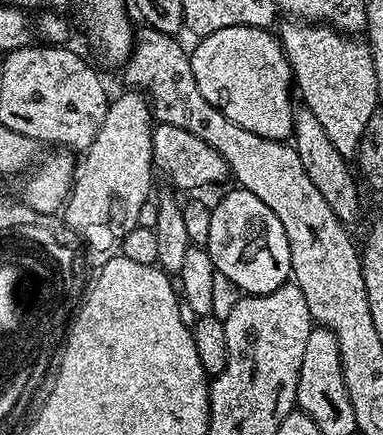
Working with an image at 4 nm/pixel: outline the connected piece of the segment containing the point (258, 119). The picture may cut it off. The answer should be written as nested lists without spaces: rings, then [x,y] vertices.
[[[227,26],[227,30],[215,30],[215,34],[200,37],[196,43],[191,48],[189,61],[203,98],[207,98],[207,102],[211,102],[215,110],[231,118],[235,126],[243,126],[243,130],[251,130],[251,134],[259,134],[259,138],[288,141],[293,134],[295,115],[295,100],[291,95],[294,87],[293,68],[285,57],[285,51],[281,49],[280,39],[267,28]]]

